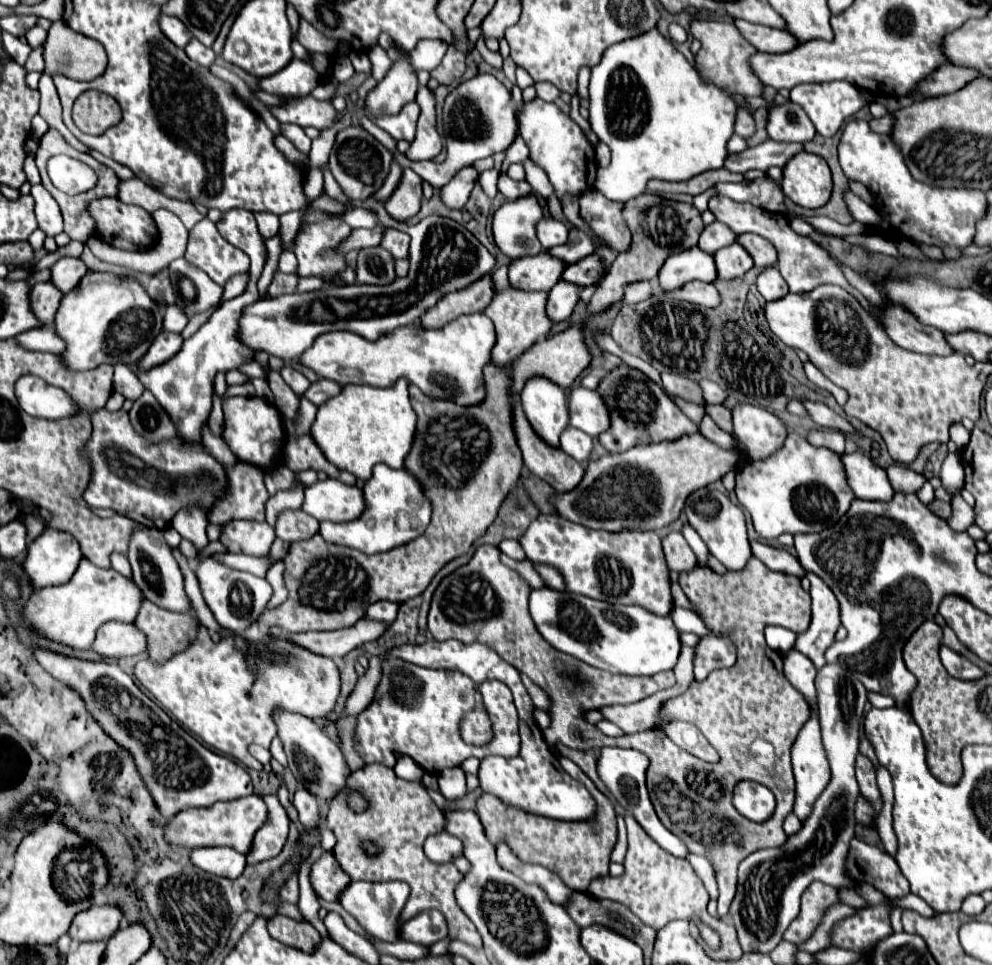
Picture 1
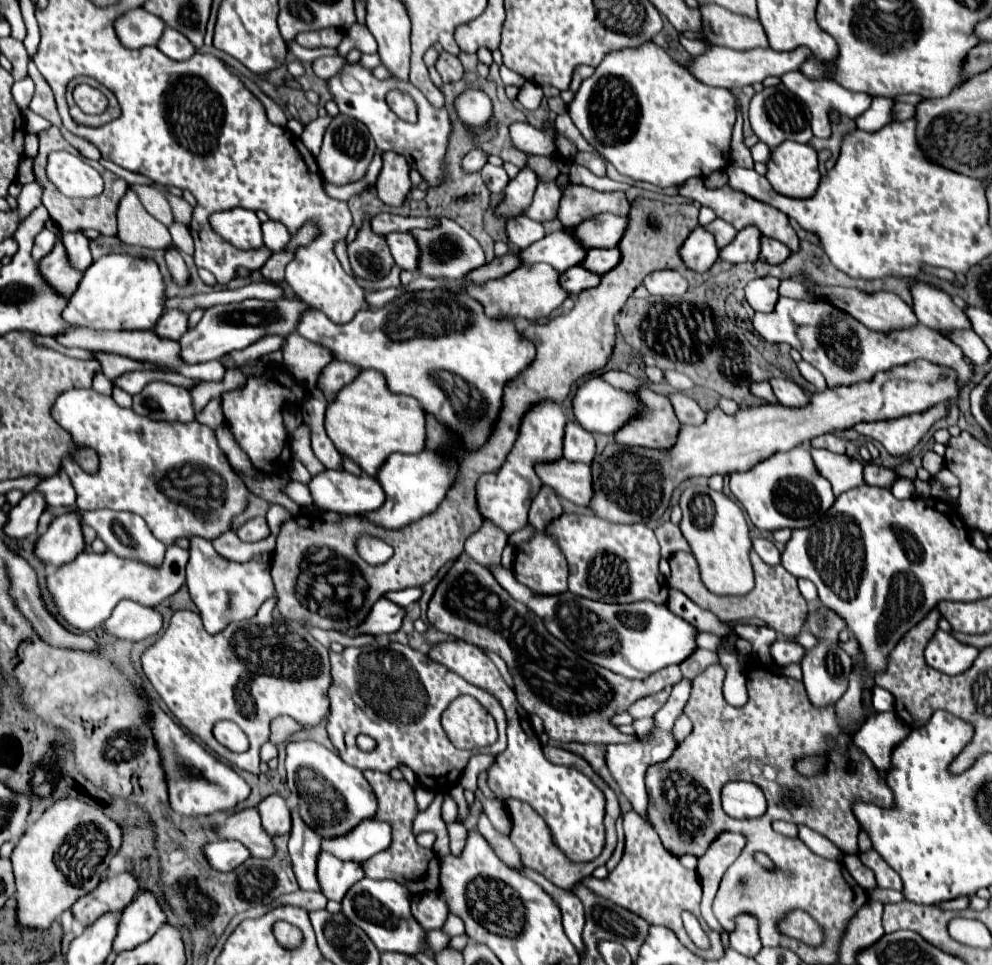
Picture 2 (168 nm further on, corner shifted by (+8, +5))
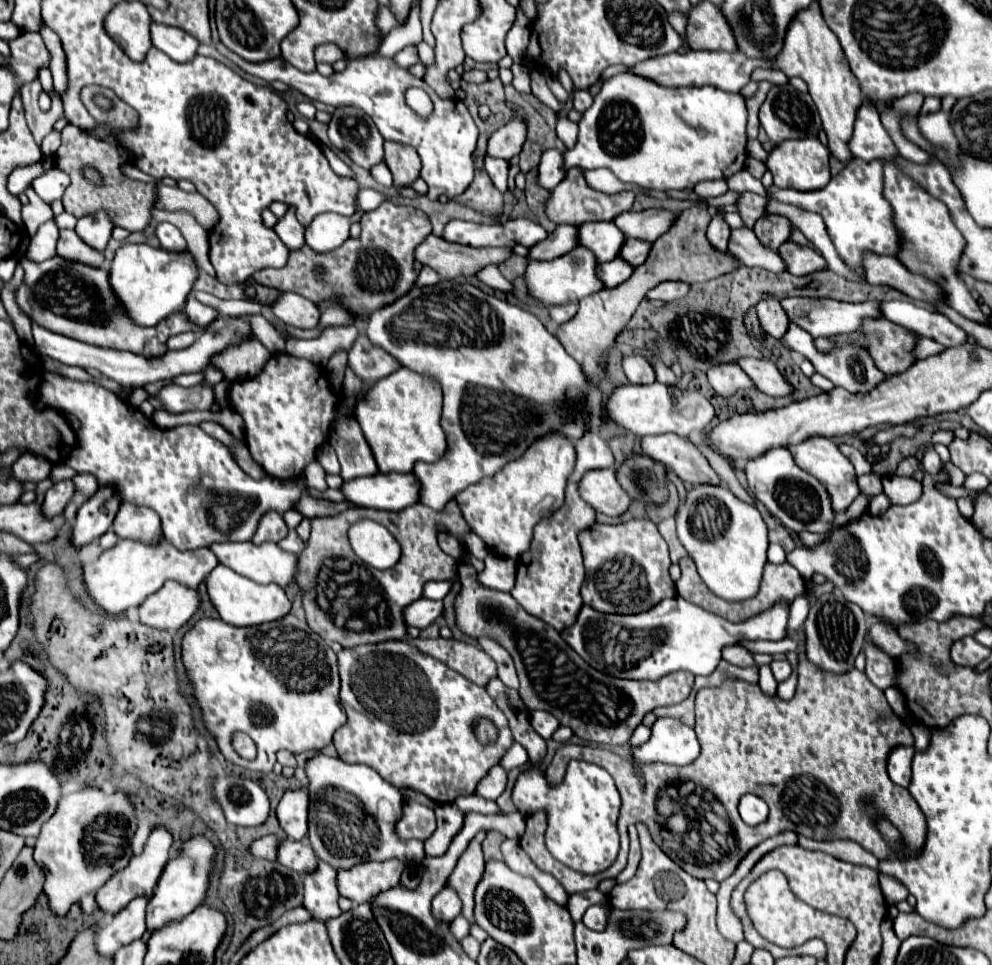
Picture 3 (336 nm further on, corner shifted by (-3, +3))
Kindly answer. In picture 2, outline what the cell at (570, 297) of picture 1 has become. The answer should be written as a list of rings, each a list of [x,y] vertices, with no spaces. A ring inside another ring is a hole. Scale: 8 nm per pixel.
[[[577,265],[577,267],[571,267],[567,269],[567,273],[563,273],[563,287],[569,289],[571,293],[581,293],[583,289],[589,289],[589,287],[595,287],[599,285],[601,281],[601,275]]]

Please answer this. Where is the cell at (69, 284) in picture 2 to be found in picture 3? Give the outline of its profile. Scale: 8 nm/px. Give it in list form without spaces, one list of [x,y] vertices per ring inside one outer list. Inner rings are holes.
[[[60,231],[58,239],[58,255],[76,263],[84,263],[90,267],[106,267],[104,255],[92,247],[88,247],[76,231]]]

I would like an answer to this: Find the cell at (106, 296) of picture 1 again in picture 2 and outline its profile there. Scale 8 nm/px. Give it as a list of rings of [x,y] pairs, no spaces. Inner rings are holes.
[[[109,253],[93,261],[85,271],[79,289],[71,295],[63,319],[73,327],[107,329],[107,331],[131,331],[153,329],[165,311],[165,283],[163,275],[153,259],[133,257],[127,253]]]

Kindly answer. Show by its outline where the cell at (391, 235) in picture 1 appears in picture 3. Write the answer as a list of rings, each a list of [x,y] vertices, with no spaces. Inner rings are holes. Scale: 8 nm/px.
[[[428,235],[414,251],[414,259],[422,265],[432,267],[442,281],[456,279],[458,275],[470,277],[488,263],[500,263],[508,259],[510,253],[500,247],[474,249],[458,243],[450,243],[438,235]]]

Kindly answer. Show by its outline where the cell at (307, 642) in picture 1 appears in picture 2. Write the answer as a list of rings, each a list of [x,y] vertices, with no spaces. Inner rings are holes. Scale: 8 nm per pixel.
[[[381,597],[367,621],[363,625],[359,625],[359,629],[349,629],[345,635],[361,635],[361,633],[367,633],[367,635],[381,635],[381,633],[395,633],[401,629],[401,623],[403,623],[403,617],[405,617],[405,609],[399,607],[397,603]]]

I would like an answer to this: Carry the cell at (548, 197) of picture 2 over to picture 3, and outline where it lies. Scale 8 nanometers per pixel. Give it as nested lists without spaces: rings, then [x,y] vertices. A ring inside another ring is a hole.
[[[622,71],[604,81],[590,109],[578,121],[580,135],[574,149],[564,153],[564,169],[608,167],[624,183],[638,183],[646,189],[692,189],[706,179],[728,179],[746,163],[746,103],[740,93],[718,91],[718,87],[658,87],[642,75]]]

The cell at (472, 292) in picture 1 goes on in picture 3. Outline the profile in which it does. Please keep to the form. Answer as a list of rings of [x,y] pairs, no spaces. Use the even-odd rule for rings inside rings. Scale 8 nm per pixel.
[[[570,225],[556,227],[556,231],[548,235],[548,239],[528,249],[526,261],[548,261],[572,251],[576,247],[576,235],[578,235],[578,227],[570,227]]]

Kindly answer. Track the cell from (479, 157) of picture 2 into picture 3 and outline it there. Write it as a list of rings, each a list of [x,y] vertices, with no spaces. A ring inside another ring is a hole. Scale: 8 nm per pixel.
[[[512,119],[504,127],[500,127],[488,141],[488,155],[510,161],[520,153],[522,143],[526,139],[526,125],[520,119]]]

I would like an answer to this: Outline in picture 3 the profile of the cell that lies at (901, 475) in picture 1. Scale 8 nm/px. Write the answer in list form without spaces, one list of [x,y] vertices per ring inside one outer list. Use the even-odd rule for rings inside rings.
[[[870,471],[866,475],[860,475],[858,477],[858,485],[860,485],[860,491],[866,493],[866,495],[880,495],[882,493],[882,475]]]

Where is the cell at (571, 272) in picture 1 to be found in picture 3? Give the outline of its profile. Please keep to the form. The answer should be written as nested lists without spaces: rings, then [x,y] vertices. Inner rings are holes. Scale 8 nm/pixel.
[[[626,239],[618,257],[626,259],[626,263],[630,263],[632,267],[638,267],[646,261],[648,253],[650,253],[650,243],[638,241],[638,239]]]

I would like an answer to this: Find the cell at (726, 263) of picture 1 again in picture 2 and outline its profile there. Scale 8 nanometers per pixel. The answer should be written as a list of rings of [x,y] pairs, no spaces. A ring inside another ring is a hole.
[[[749,225],[737,233],[735,241],[731,241],[731,245],[727,245],[727,249],[719,251],[719,257],[729,263],[757,261],[759,253],[761,253],[761,237],[763,237],[763,233],[755,225]]]

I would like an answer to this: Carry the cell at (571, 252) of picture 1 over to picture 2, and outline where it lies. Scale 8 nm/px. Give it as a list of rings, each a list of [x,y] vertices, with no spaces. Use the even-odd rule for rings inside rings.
[[[601,213],[599,217],[593,217],[591,221],[585,221],[583,225],[575,227],[573,233],[579,237],[579,241],[585,241],[587,249],[591,249],[611,245],[617,247],[625,229],[627,229],[627,217]]]

